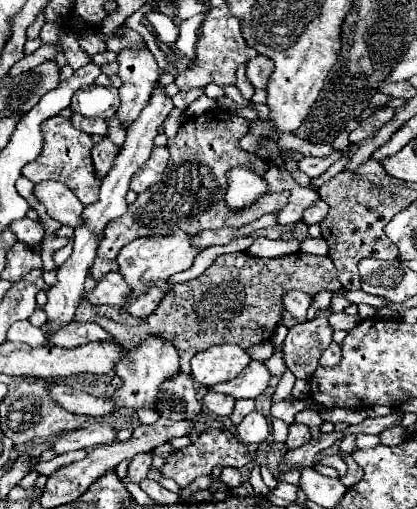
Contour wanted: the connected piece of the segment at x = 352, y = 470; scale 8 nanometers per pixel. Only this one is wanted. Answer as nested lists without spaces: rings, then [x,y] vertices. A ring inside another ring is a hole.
[[[343,455],[341,459],[347,463],[347,473],[345,473],[345,477],[341,477],[341,483],[345,487],[351,487],[351,485],[359,483],[359,479],[363,479],[363,469],[355,463],[355,459],[351,455]]]

